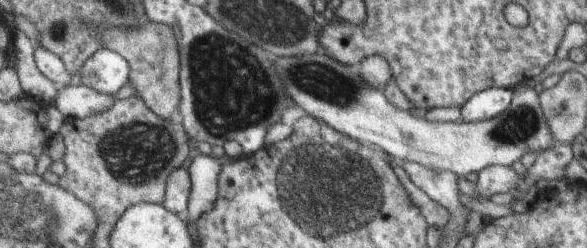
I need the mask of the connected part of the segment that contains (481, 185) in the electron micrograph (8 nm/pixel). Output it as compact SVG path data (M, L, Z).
M497 164L488 165L478 171L476 184L479 193L489 200L494 193L507 193L522 181L520 175L511 166L500 166Z

